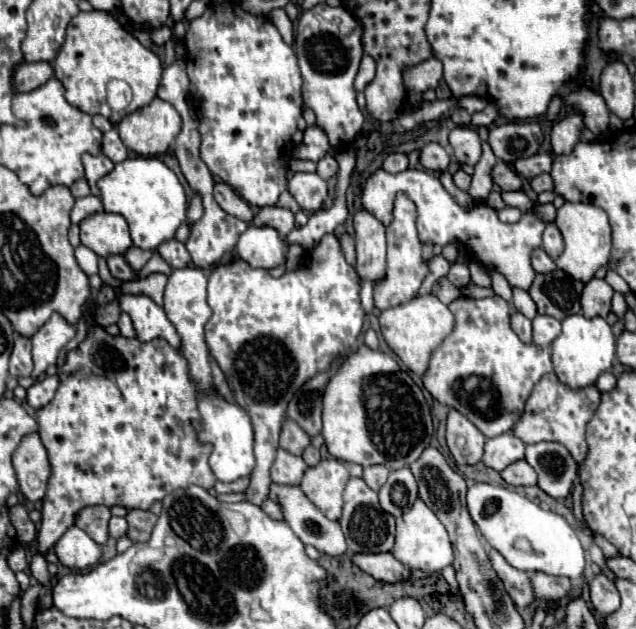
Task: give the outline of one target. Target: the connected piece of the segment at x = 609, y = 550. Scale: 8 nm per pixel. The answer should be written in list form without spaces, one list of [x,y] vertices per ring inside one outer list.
[[[596,535],[594,537],[594,541],[596,541],[596,545],[604,551],[604,557],[608,557],[608,559],[614,559],[614,557],[618,557],[620,553],[618,553],[618,549],[610,543],[610,541],[606,541],[604,537],[600,537],[600,535]]]

